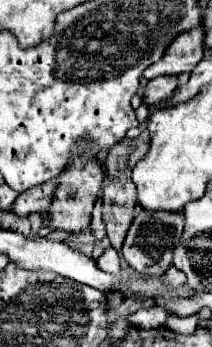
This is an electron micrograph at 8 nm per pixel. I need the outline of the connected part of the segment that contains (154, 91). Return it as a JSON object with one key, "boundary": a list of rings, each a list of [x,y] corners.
{"boundary":[[[155,77],[145,87],[143,103],[145,105],[155,105],[159,101],[165,101],[175,91],[175,87],[177,87],[177,77]]]}

